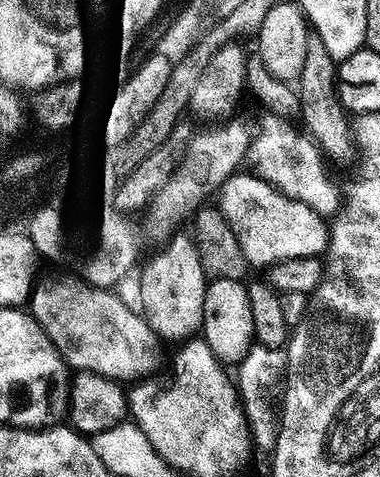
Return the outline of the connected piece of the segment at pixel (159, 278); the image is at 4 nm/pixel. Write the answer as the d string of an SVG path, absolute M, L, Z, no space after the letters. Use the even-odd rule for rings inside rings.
M177 240L170 250L159 255L141 278L141 306L153 331L162 339L189 340L205 325L205 294L207 275L196 245L192 241Z

